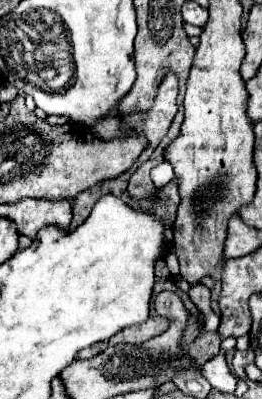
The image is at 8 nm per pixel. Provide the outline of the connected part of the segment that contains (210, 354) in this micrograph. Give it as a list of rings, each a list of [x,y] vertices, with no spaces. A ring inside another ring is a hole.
[[[183,295],[185,301],[185,309],[189,311],[189,323],[187,323],[187,331],[183,335],[183,349],[187,353],[191,353],[191,357],[195,359],[195,363],[201,367],[205,361],[213,359],[215,355],[219,355],[219,345],[221,339],[217,337],[217,331],[209,333],[203,329],[201,323],[197,323],[195,315],[199,313],[197,307],[189,301],[189,297]]]

